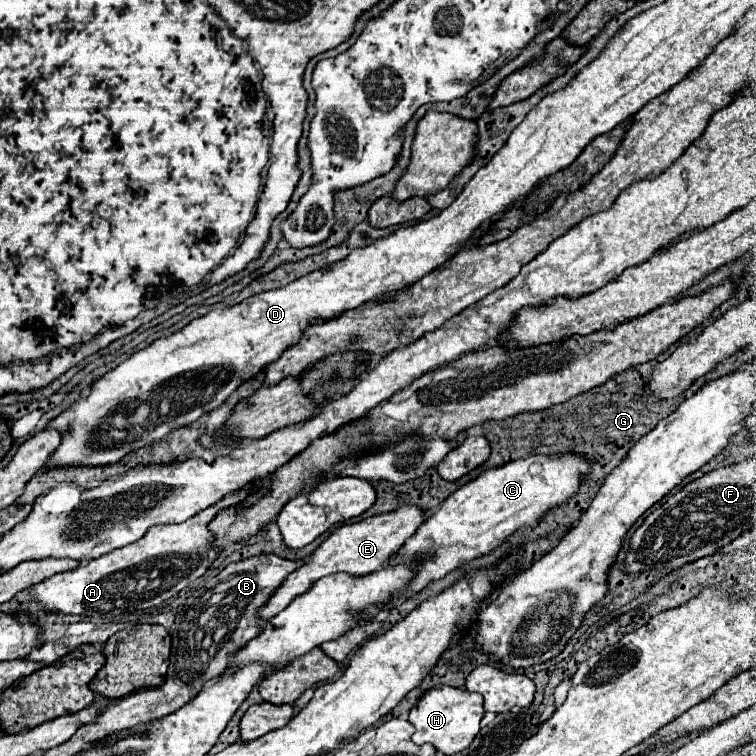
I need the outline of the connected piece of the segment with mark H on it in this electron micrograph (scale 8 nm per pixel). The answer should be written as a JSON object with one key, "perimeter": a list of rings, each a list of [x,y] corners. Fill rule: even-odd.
{"perimeter":[[[437,686],[421,696],[421,700],[411,708],[409,722],[415,726],[415,744],[433,744],[443,754],[457,754],[465,750],[473,738],[479,734],[479,722],[483,718],[483,696],[469,692],[467,688]]]}

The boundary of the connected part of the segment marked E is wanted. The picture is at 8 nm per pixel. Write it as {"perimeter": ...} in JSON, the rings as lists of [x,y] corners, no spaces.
{"perimeter":[[[401,506],[393,512],[385,512],[385,514],[375,514],[369,518],[363,518],[359,522],[353,524],[341,524],[337,526],[331,536],[313,552],[313,558],[309,562],[305,562],[305,568],[299,568],[297,572],[289,574],[287,580],[277,588],[275,596],[269,600],[269,604],[265,604],[261,608],[261,618],[269,620],[273,618],[277,612],[281,612],[281,608],[285,608],[295,596],[307,592],[315,580],[335,574],[335,572],[349,572],[353,576],[361,576],[367,572],[375,572],[381,570],[391,556],[395,556],[399,552],[399,548],[405,544],[407,538],[411,538],[417,528],[425,522],[425,512],[419,506]]]}

